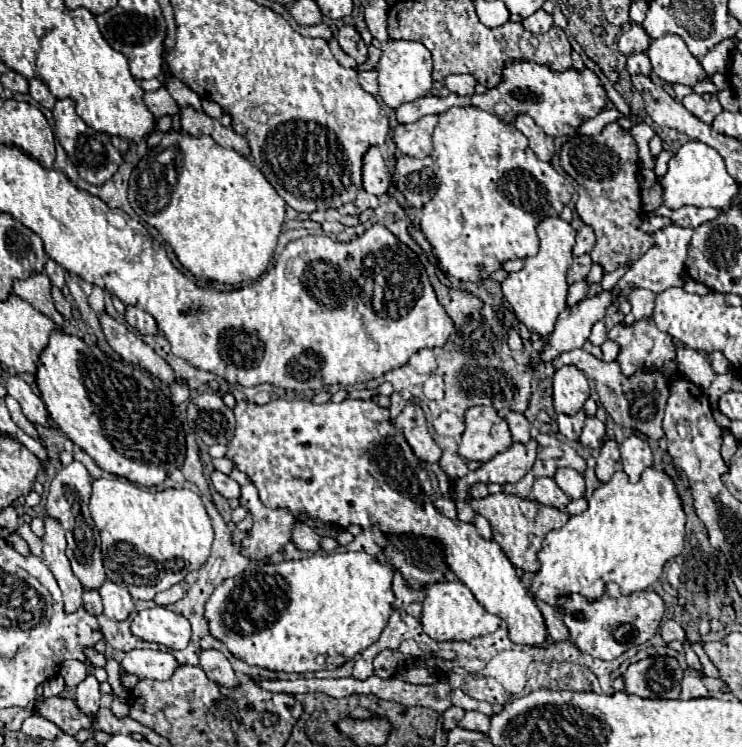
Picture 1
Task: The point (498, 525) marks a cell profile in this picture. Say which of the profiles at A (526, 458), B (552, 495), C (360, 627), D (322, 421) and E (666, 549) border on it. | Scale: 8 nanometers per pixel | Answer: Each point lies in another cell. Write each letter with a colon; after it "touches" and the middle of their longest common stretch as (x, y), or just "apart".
A: touches (471, 506)
B: touches (547, 505)
C: apart
D: touches (504, 553)
E: touches (543, 540)

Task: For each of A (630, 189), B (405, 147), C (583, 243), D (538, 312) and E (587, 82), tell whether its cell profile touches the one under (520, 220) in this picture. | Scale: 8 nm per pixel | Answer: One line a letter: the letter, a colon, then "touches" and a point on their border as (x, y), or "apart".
A: touches (572, 181)
B: touches (432, 135)
C: apart
D: touches (537, 235)
E: touches (479, 109)

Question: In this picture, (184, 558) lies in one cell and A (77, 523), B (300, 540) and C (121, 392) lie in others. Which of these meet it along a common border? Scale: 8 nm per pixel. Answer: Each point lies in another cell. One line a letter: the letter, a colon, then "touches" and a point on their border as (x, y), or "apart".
A: touches (97, 529)
B: apart
C: touches (135, 483)

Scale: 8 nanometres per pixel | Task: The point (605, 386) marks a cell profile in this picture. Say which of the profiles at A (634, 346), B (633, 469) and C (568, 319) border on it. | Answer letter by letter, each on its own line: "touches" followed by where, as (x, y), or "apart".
A: touches (640, 368)
B: touches (641, 434)
C: touches (562, 353)

